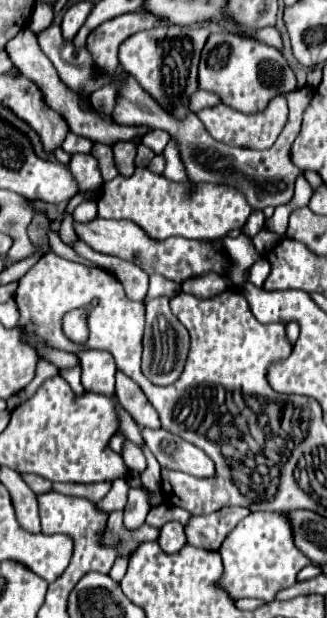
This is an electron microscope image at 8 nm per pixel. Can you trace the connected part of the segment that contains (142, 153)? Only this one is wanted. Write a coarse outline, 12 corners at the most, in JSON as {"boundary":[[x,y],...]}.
{"boundary":[[145,145],[137,147],[136,167],[147,167],[156,154]]}

